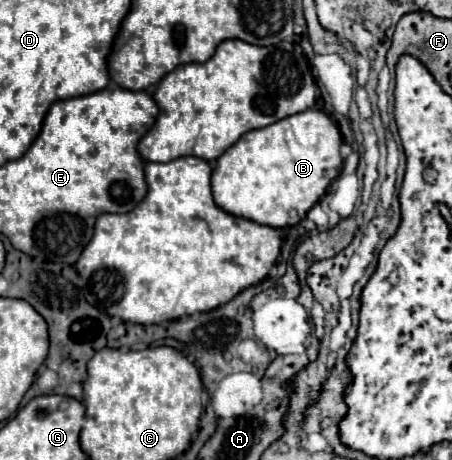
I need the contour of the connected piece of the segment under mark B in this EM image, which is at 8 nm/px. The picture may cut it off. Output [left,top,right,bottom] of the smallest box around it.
[211,110,343,228]

